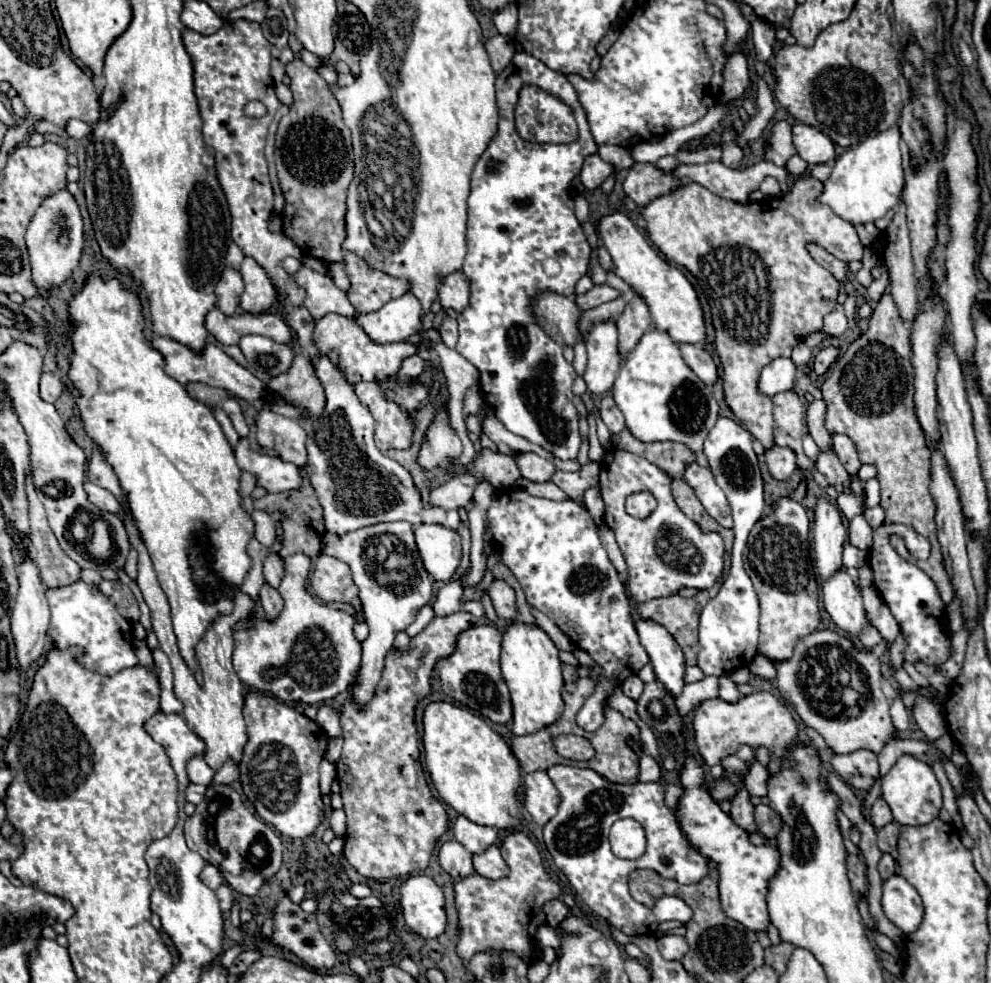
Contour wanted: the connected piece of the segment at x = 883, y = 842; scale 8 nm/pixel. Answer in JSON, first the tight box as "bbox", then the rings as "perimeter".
{"bbox":[877,822,899,854],"perimeter":[[[889,822],[885,828],[879,828],[879,830],[877,830],[879,850],[881,850],[881,852],[895,854],[897,838],[899,838],[899,824],[897,824],[897,822]]]}

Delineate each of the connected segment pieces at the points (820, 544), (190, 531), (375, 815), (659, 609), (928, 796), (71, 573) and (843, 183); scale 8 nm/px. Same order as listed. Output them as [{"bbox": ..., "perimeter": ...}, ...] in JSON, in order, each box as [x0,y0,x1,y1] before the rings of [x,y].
[{"bbox":[813,498,847,580],"perimeter":[[[819,498],[815,504],[813,550],[821,580],[825,580],[825,576],[831,576],[837,568],[843,566],[841,552],[845,538],[847,538],[847,526],[841,510],[827,498]]]},{"bbox":[69,278,253,684],"perimeter":[[[91,278],[89,284],[69,302],[69,312],[71,312],[71,318],[75,322],[75,330],[71,334],[71,340],[73,340],[73,358],[71,358],[71,370],[69,370],[69,378],[73,380],[73,384],[81,390],[81,398],[79,398],[79,410],[81,410],[81,418],[85,422],[85,430],[87,434],[93,438],[95,444],[101,446],[101,450],[105,452],[107,456],[107,462],[113,466],[119,482],[121,482],[121,488],[125,490],[127,494],[127,500],[129,500],[129,506],[131,506],[131,514],[133,518],[137,520],[137,526],[141,530],[141,538],[149,550],[149,556],[153,560],[153,566],[155,566],[155,572],[157,572],[157,578],[159,578],[159,584],[163,588],[163,592],[167,594],[169,598],[169,604],[171,604],[171,616],[173,616],[173,630],[175,630],[175,636],[177,636],[177,642],[179,642],[179,650],[181,650],[181,656],[185,658],[187,666],[195,672],[197,676],[197,682],[201,684],[201,670],[199,670],[199,664],[197,664],[197,658],[195,658],[195,644],[197,640],[201,640],[201,636],[205,634],[205,628],[217,618],[217,614],[225,614],[225,612],[231,612],[233,610],[233,602],[231,600],[219,600],[217,604],[207,604],[203,602],[199,596],[199,588],[193,584],[193,570],[191,570],[191,564],[189,564],[189,548],[191,548],[191,540],[195,538],[195,534],[199,530],[207,530],[209,536],[205,538],[205,546],[211,550],[213,554],[213,568],[217,570],[217,574],[227,582],[227,584],[233,584],[233,586],[239,586],[245,578],[245,574],[249,572],[251,568],[251,558],[247,556],[247,542],[249,538],[253,536],[253,520],[251,520],[251,514],[243,510],[241,506],[241,496],[239,496],[239,478],[241,478],[241,470],[237,468],[237,462],[235,462],[235,456],[233,456],[233,450],[227,442],[227,438],[223,436],[223,430],[219,426],[219,422],[215,420],[213,412],[201,404],[199,400],[193,400],[185,386],[179,384],[177,380],[169,378],[163,368],[165,368],[165,360],[163,356],[153,350],[149,346],[149,342],[143,338],[143,312],[141,312],[141,300],[137,294],[133,292],[127,292],[121,288],[121,284],[117,280],[103,280],[103,278]]]},{"bbox":[337,612,479,880],"perimeter":[[[457,612],[443,618],[433,618],[417,636],[411,638],[409,650],[401,652],[391,648],[385,658],[383,676],[375,688],[373,698],[365,704],[365,708],[357,708],[355,702],[347,700],[341,710],[341,726],[343,726],[343,752],[337,760],[337,782],[341,784],[341,796],[347,814],[347,836],[343,856],[349,864],[367,878],[375,880],[391,880],[415,874],[429,866],[437,840],[447,830],[447,812],[443,804],[431,794],[425,772],[421,766],[419,752],[419,736],[415,724],[415,706],[431,694],[431,672],[441,658],[453,654],[457,636],[471,626],[475,626],[479,618],[469,612]]]},{"bbox":[637,580,723,666],"perimeter":[[[717,580],[715,586],[707,590],[699,590],[691,598],[681,598],[681,596],[663,596],[663,598],[653,598],[645,604],[639,604],[637,610],[643,618],[655,620],[661,626],[665,626],[673,638],[679,642],[685,654],[685,664],[693,666],[697,662],[697,628],[699,628],[699,616],[705,604],[719,592],[723,580]]]},{"bbox":[881,754,943,826],"perimeter":[[[903,754],[897,758],[897,762],[891,766],[891,770],[881,778],[881,796],[885,796],[893,818],[899,824],[909,824],[909,826],[919,826],[919,824],[929,824],[939,816],[939,810],[943,806],[943,794],[941,786],[935,778],[935,772],[929,764],[917,760],[911,754]]]},{"bbox":[25,470,81,588],"perimeter":[[[31,470],[27,474],[25,492],[27,492],[27,498],[29,498],[33,558],[37,560],[37,564],[41,568],[41,578],[45,580],[45,584],[49,588],[63,588],[63,586],[77,582],[81,578],[81,568],[57,544],[57,538],[53,536],[53,532],[47,524],[45,508],[35,494]]]},{"bbox":[821,126,905,224],"perimeter":[[[897,126],[863,140],[855,148],[847,148],[835,160],[833,172],[825,182],[825,192],[821,194],[821,202],[831,206],[837,216],[851,224],[867,224],[883,218],[887,210],[897,206],[905,186],[901,158],[901,132]]]}]

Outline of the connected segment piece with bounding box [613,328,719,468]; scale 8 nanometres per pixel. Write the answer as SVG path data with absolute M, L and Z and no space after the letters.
M651 328L641 336L615 378L613 398L625 416L627 428L641 442L673 440L689 444L697 452L699 464L703 468L709 466L703 454L703 442L719 416L719 404L713 398L713 390L685 364L679 344L667 332Z

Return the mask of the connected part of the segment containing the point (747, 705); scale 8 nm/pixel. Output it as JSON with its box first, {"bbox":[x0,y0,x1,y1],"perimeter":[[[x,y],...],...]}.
{"bbox":[695,694,797,772],"perimeter":[[[749,694],[743,696],[737,704],[727,704],[719,698],[703,702],[695,710],[695,742],[699,748],[699,754],[707,766],[719,764],[721,758],[735,754],[739,744],[747,744],[751,748],[767,746],[771,750],[771,762],[769,772],[777,772],[781,768],[781,760],[787,756],[787,744],[791,744],[797,738],[797,724],[785,704],[781,704],[773,694]]]}

